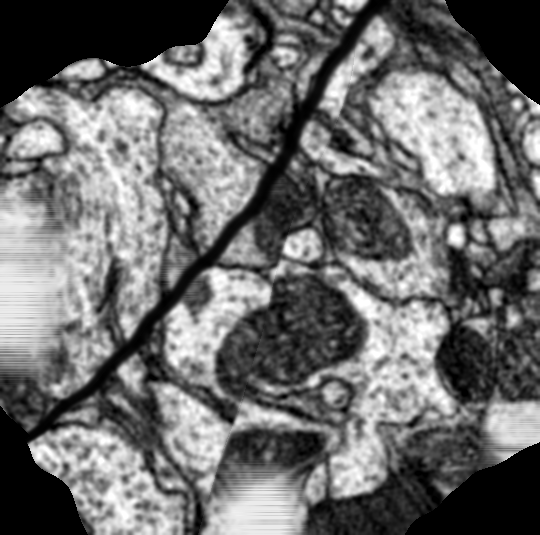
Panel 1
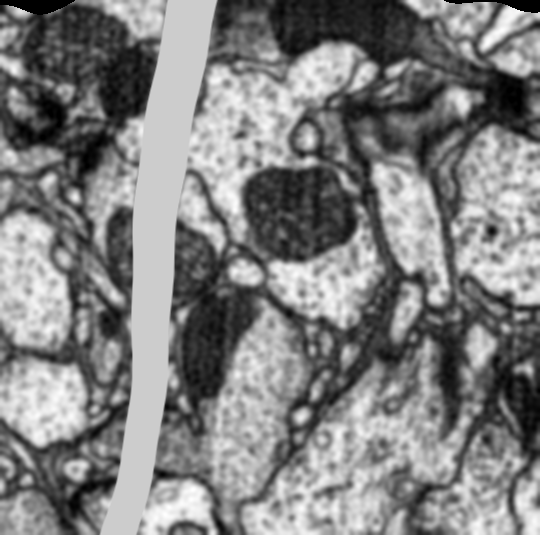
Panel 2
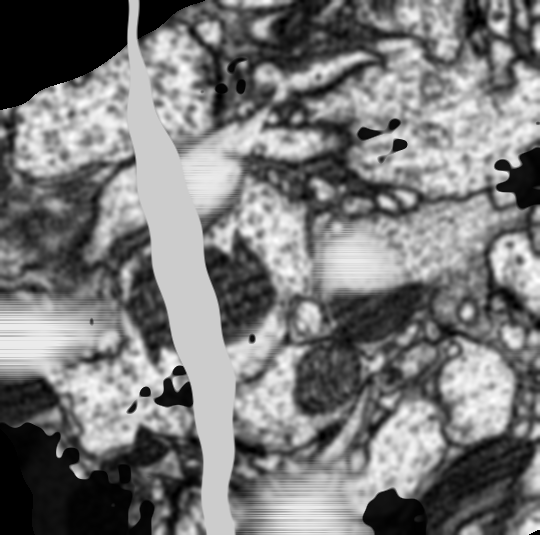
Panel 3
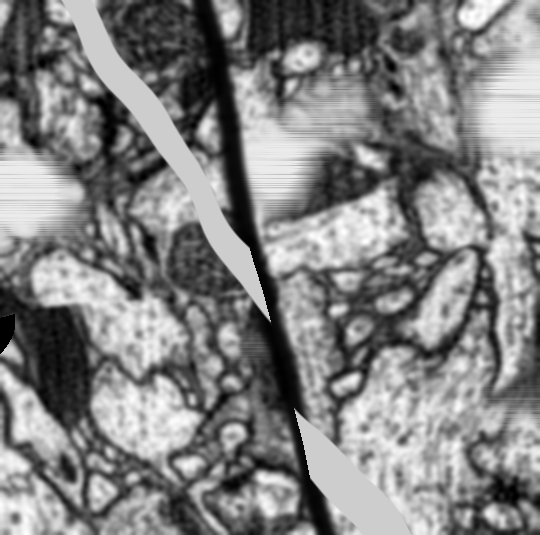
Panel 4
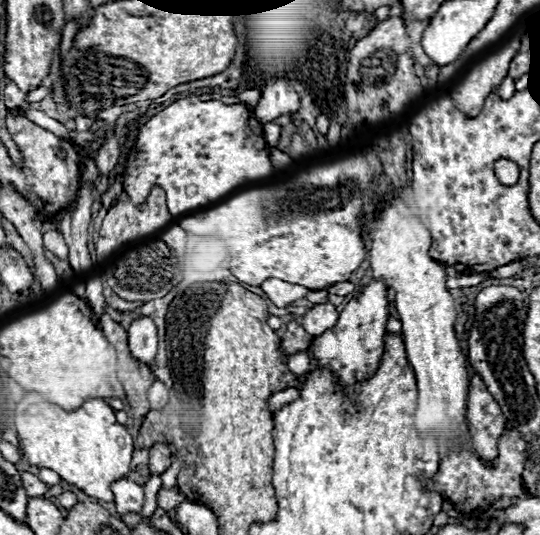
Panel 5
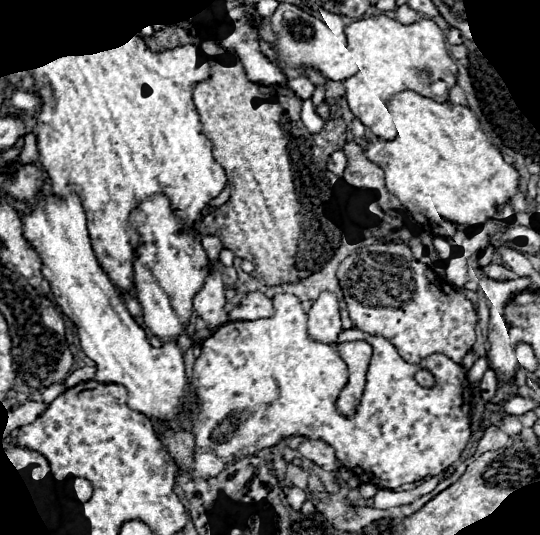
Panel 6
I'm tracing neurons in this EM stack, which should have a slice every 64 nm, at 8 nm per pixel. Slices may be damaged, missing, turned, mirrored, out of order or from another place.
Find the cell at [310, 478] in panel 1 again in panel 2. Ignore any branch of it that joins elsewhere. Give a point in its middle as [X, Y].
[369, 71]

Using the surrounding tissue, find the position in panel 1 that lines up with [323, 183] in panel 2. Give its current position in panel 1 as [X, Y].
[284, 374]

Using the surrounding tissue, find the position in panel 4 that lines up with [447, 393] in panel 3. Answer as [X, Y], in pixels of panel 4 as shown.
[152, 377]

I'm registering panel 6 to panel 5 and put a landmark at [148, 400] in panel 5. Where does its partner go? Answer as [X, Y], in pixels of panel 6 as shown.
[345, 153]

